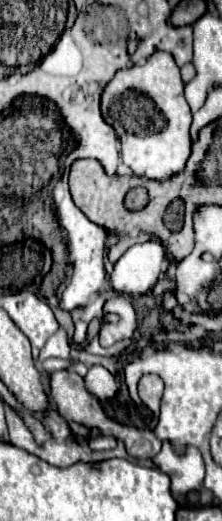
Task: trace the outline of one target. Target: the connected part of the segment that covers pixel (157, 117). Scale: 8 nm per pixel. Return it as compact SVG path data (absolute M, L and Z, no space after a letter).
M158 51L152 57L148 57L142 67L134 65L130 69L118 71L102 93L102 115L116 129L116 135L122 143L122 163L128 165L134 175L152 181L164 181L170 179L172 175L178 175L186 167L192 145L190 139L192 113L184 99L184 83L180 77L180 69L170 53Z

